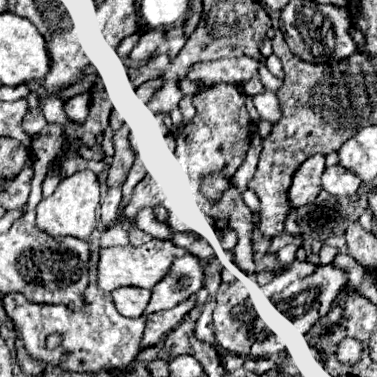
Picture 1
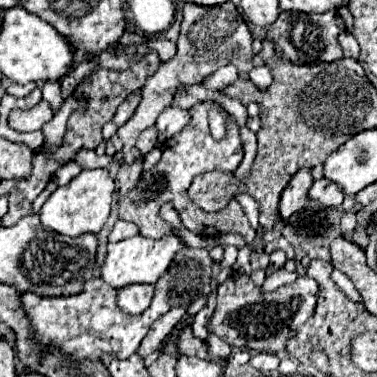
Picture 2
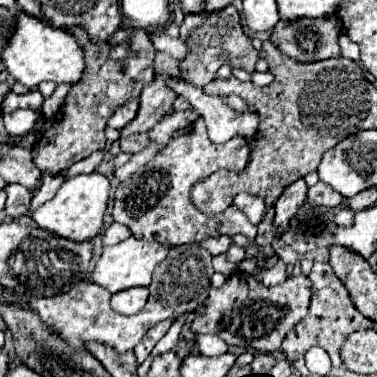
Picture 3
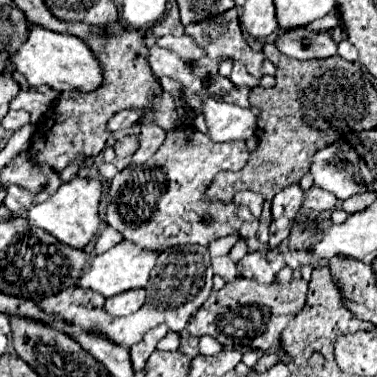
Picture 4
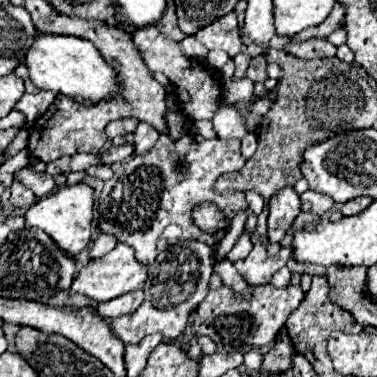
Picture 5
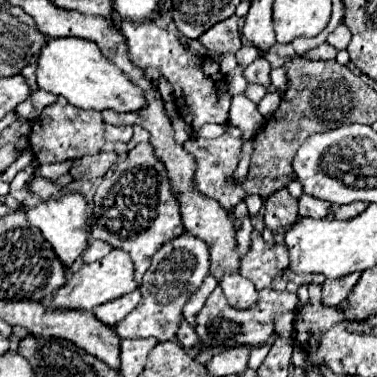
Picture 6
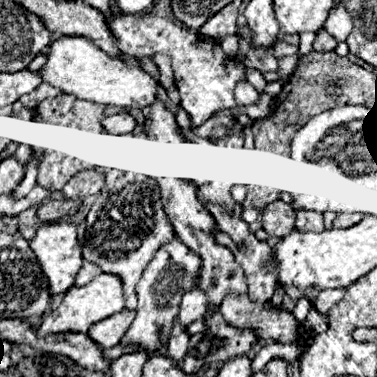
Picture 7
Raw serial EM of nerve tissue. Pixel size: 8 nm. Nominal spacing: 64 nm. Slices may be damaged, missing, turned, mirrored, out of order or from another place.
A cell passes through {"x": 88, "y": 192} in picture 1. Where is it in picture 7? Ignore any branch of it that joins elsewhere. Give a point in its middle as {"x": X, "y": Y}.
{"x": 57, "y": 247}

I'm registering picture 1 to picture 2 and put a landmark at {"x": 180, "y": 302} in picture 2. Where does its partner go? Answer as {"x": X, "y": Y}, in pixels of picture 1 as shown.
{"x": 174, "y": 306}

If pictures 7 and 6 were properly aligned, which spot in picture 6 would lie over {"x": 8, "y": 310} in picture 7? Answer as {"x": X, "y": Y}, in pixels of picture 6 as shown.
{"x": 11, "y": 293}

